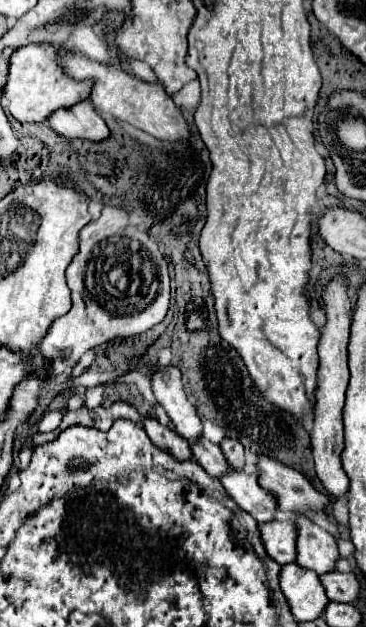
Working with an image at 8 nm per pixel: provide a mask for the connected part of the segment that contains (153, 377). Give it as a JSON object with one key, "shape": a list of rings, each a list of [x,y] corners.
{"shape":[[[170,364],[158,368],[154,366],[150,374],[150,382],[152,382],[152,392],[156,396],[156,404],[168,412],[174,430],[188,442],[200,438],[202,422],[196,414],[194,404],[188,402],[186,398],[180,380],[180,370]]]}

